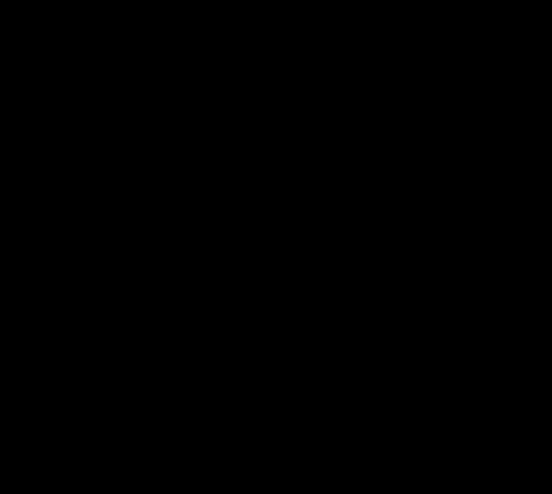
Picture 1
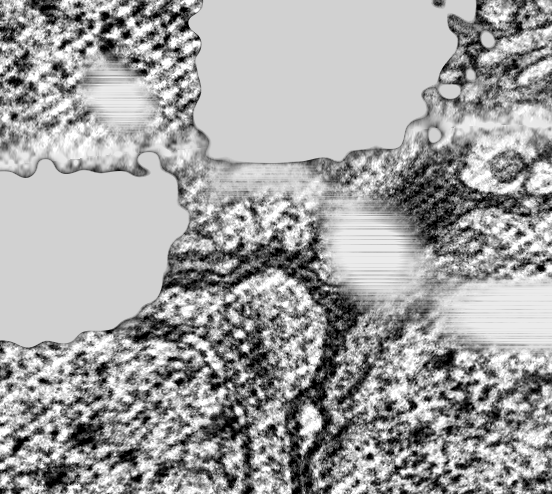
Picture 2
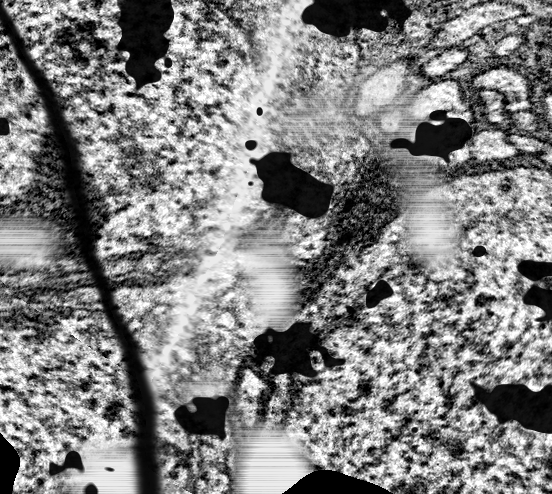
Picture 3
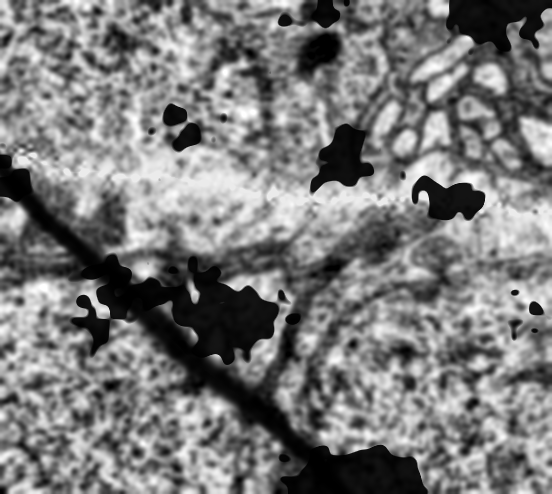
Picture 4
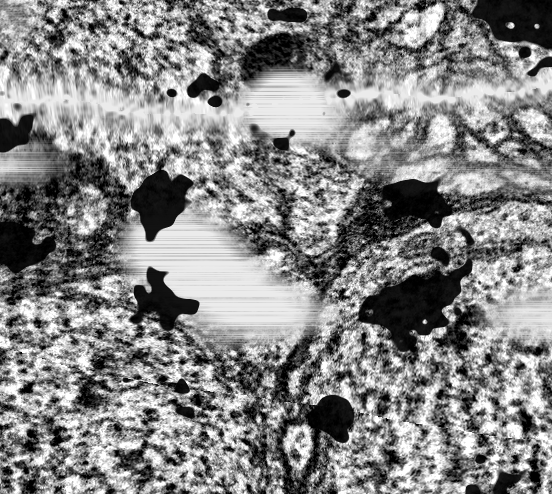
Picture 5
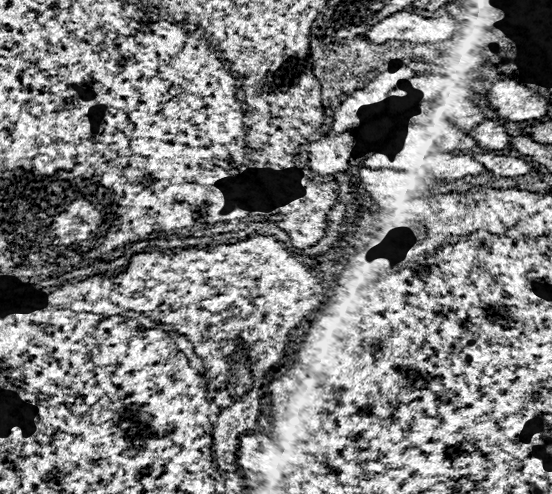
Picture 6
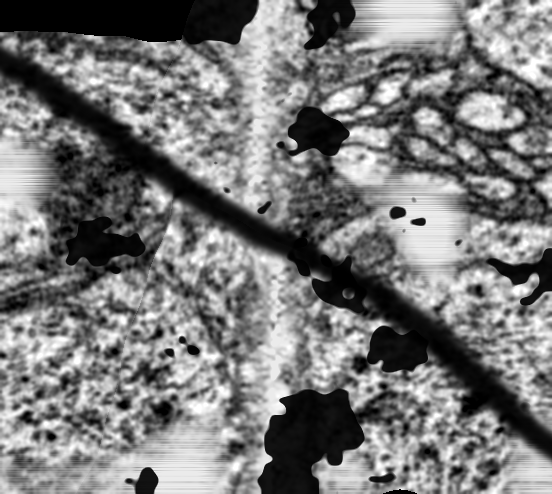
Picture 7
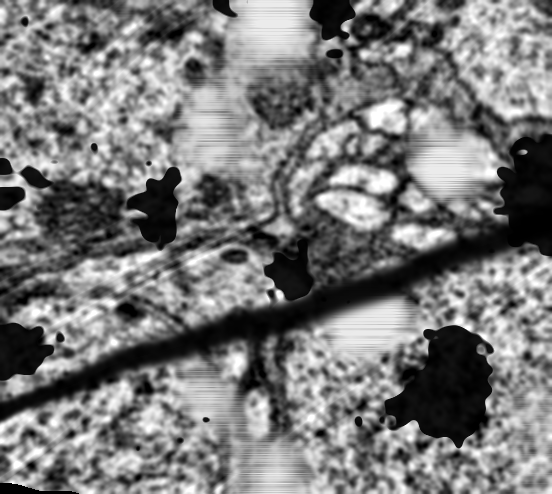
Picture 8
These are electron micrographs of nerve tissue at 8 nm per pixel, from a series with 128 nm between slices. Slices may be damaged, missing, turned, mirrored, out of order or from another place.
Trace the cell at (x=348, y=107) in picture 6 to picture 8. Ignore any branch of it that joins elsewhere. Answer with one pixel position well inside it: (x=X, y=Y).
(x=329, y=145)

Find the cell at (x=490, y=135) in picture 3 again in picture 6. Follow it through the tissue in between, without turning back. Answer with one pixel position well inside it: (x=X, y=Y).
(x=446, y=167)

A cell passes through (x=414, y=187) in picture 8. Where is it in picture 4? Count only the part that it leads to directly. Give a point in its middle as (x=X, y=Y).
(x=472, y=146)

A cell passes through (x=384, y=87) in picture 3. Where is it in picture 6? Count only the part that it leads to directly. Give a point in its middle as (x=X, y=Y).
(x=330, y=156)

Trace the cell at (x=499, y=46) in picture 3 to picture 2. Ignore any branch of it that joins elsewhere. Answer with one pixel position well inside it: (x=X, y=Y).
(x=536, y=74)

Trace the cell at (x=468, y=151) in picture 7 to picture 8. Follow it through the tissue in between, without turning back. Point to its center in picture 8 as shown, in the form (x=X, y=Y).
(x=460, y=208)

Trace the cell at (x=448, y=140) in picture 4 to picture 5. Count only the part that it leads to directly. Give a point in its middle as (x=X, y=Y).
(x=441, y=136)

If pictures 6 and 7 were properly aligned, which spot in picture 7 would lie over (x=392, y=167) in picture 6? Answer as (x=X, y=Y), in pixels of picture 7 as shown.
(x=385, y=146)

